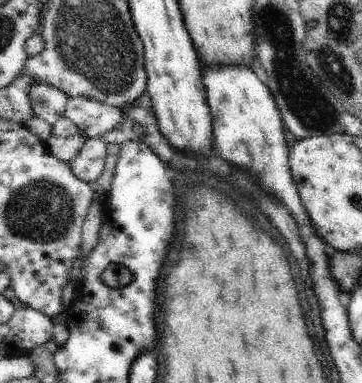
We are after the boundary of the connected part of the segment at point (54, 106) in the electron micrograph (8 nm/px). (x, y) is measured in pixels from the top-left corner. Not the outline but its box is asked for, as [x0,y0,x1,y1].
[29,84,69,126]

